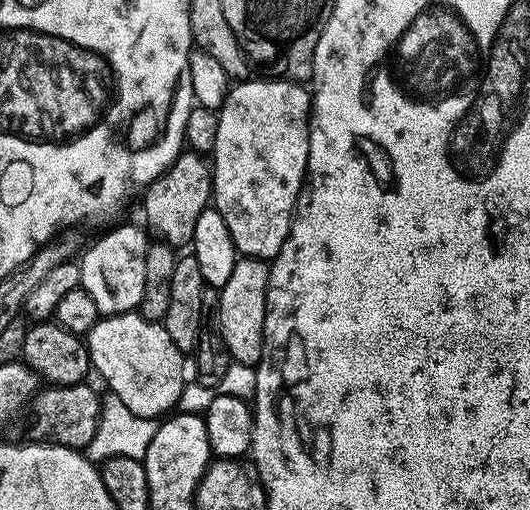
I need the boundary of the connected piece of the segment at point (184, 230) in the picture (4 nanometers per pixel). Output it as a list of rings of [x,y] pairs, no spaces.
[[[193,149],[183,150],[162,176],[145,188],[146,219],[159,231],[161,238],[175,249],[193,244],[196,220],[212,203],[212,167]]]

